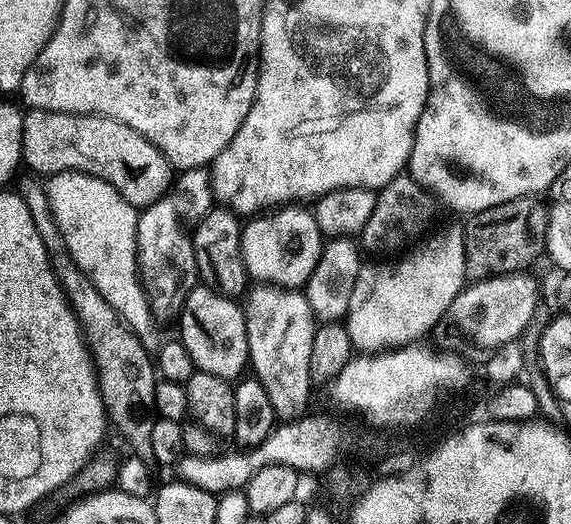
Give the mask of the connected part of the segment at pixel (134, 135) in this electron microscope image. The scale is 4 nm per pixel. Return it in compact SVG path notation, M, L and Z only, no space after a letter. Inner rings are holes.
M27 109L22 115L24 132L22 133L22 161L38 176L58 174L61 170L78 170L82 174L91 174L116 188L128 204L145 208L156 200L167 197L172 190L172 167L169 160L136 128L128 128L128 124L120 124L120 120L105 118L99 114L65 114L64 112L48 112L47 110Z

